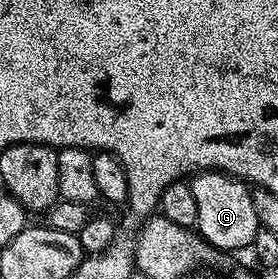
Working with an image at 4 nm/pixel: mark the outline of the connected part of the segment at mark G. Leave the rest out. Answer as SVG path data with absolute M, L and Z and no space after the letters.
M204 169L190 178L193 200L197 203L197 219L194 228L203 240L220 251L227 249L250 250L259 230L257 211L253 208L253 195L246 181L218 173L216 169Z

